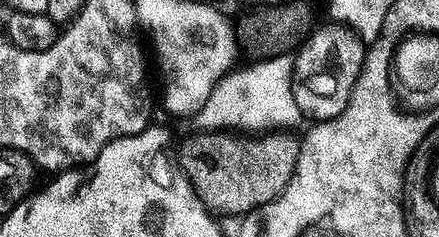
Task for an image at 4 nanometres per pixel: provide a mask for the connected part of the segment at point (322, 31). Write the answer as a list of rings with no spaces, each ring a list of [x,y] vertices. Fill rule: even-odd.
[[[321,23],[300,45],[292,66],[294,102],[298,102],[301,117],[309,116],[312,122],[329,120],[346,110],[346,102],[364,65],[365,41],[346,23],[327,23]]]

